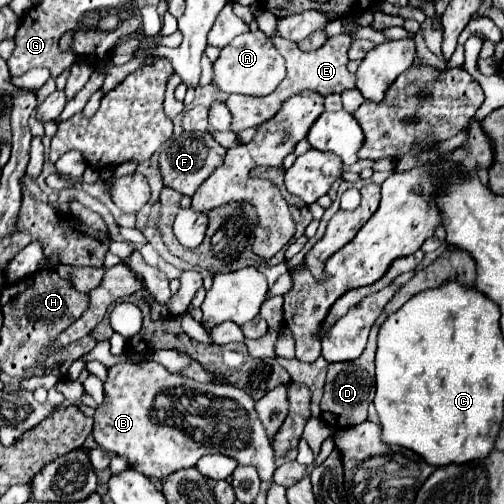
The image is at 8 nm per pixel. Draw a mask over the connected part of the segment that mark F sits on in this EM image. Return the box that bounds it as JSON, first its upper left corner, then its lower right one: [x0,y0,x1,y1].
[159,132,225,196]

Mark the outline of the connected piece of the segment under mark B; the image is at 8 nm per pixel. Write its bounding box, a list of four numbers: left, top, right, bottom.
[93,360,275,482]

